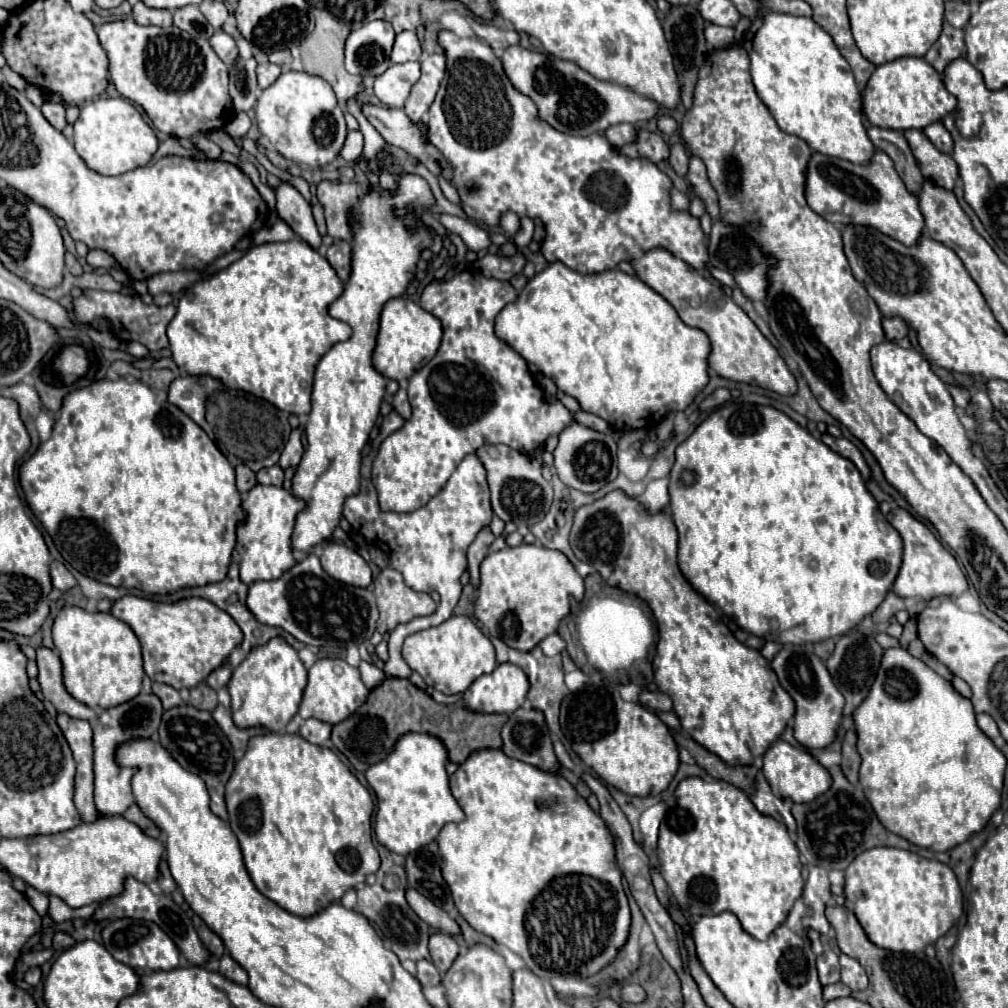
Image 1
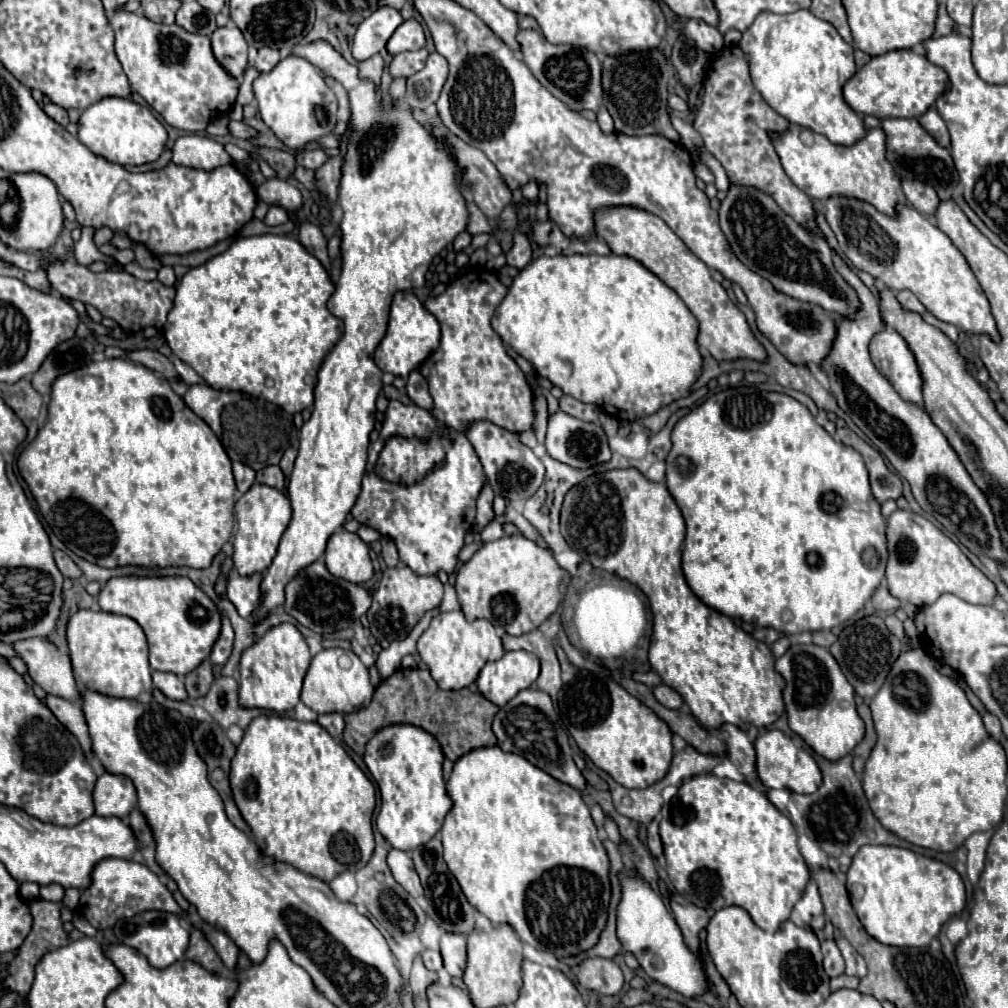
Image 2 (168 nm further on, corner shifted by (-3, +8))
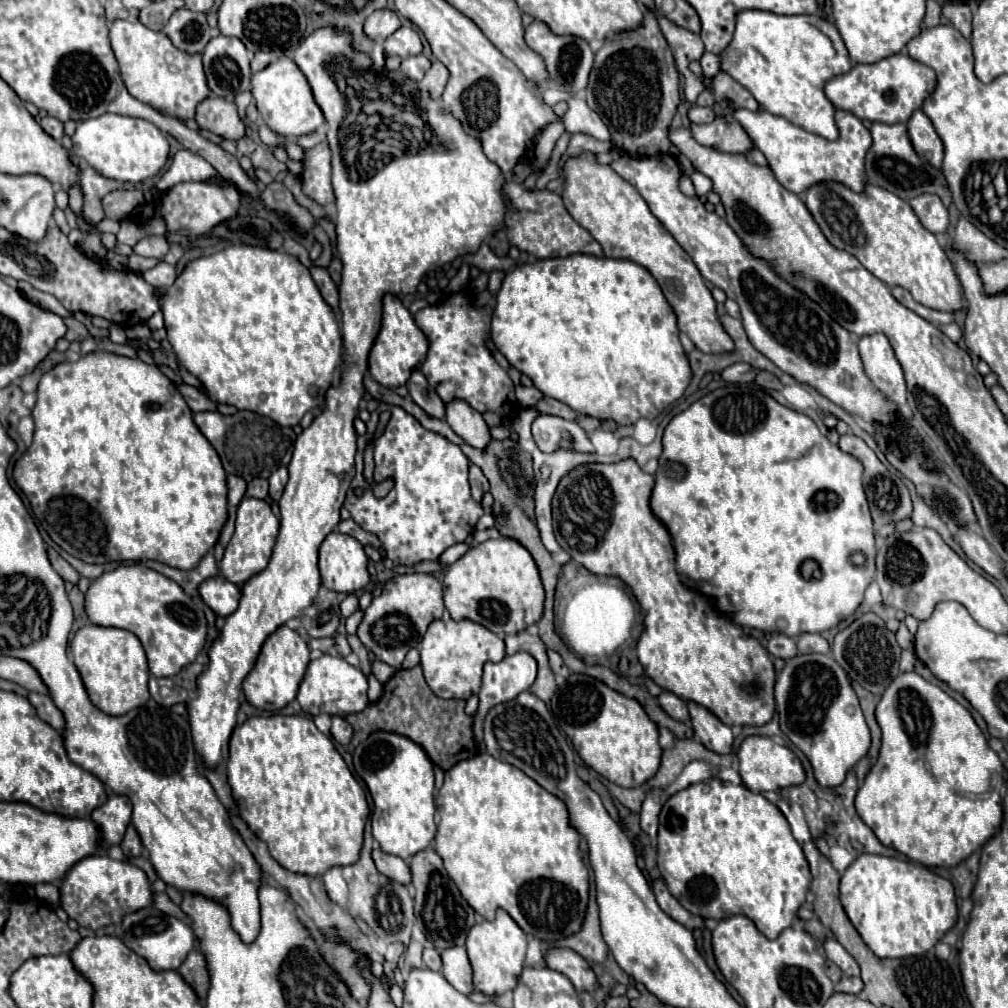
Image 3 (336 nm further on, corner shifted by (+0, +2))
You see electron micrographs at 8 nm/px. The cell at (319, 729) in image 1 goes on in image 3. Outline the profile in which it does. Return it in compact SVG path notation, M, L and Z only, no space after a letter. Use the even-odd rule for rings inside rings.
M333 717L331 719L333 725L331 725L331 737L341 743L341 745L347 745L351 741L351 735L353 735L353 729L351 725L343 719L343 717Z

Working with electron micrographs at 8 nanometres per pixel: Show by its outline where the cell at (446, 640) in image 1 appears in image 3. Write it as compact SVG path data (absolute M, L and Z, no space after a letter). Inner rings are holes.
M433 621L421 641L421 667L427 685L441 699L467 699L481 687L481 673L487 661L501 661L505 657L505 643L473 621Z

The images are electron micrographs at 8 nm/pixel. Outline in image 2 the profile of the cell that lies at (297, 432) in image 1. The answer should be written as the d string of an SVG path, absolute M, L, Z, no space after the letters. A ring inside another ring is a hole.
M290 449L290 451L286 451L284 455L282 455L282 461L280 461L280 469L282 469L282 473L284 473L284 477L288 477L290 475L290 471L292 471L292 465L294 465L294 459L296 459L296 449Z

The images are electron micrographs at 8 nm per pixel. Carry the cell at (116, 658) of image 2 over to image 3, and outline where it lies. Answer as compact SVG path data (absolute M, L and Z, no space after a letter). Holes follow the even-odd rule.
M85 625L75 633L69 649L73 653L73 663L83 679L91 703L103 713L125 715L127 711L149 701L147 657L141 641L131 631L117 627Z

